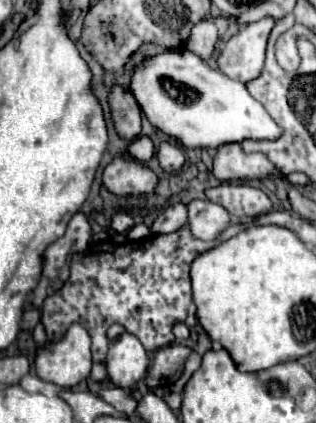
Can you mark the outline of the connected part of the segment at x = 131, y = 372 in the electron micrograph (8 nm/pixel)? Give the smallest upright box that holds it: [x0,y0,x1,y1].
[107,332,149,388]

